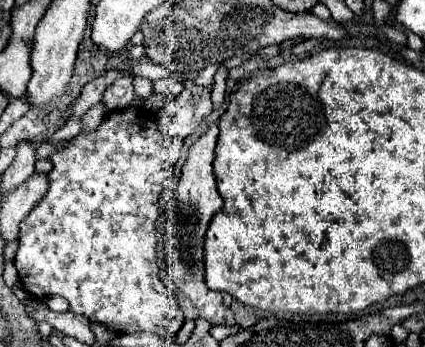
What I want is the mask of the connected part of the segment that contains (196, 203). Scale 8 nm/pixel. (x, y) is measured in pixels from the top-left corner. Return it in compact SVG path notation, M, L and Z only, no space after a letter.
M213 123L189 147L187 161L181 169L179 185L175 189L175 199L177 199L177 207L179 207L177 223L173 227L173 239L169 241L169 249L165 249L165 253L167 253L167 271L169 271L171 283L193 301L193 305L199 309L199 317L203 317L211 325L235 325L233 311L223 305L223 295L217 291L211 291L203 279L203 273L205 273L205 265L203 265L205 231L209 227L211 217L223 207L223 199L217 193L215 175L213 175L213 151L217 145L217 135L219 135L219 129Z

